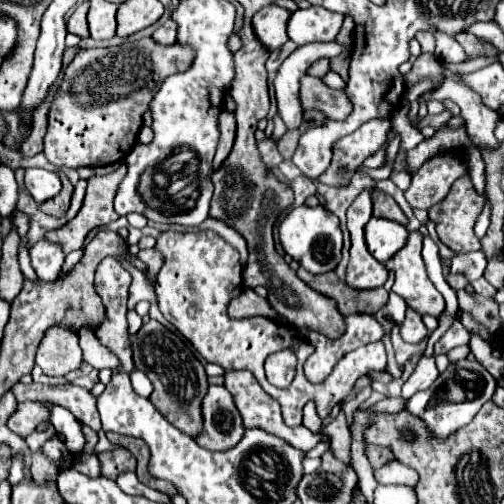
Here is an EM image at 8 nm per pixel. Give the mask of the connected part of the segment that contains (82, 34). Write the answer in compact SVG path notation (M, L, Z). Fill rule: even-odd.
M83 2L81 6L77 6L77 10L73 12L73 16L67 20L67 32L77 34L79 38L87 38L87 36L89 36L89 30L87 30L87 18L85 18L87 10L89 10L87 2Z

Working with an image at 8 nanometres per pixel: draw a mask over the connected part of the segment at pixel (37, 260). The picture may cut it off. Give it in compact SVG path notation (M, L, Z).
M43 238L35 246L31 246L31 262L41 280L53 282L61 272L65 252L57 242L49 242Z

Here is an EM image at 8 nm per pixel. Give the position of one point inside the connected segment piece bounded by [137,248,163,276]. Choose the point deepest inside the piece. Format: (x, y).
(152, 258)

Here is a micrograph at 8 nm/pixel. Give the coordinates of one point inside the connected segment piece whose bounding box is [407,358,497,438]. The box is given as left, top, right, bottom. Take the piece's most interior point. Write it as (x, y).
(457, 395)

